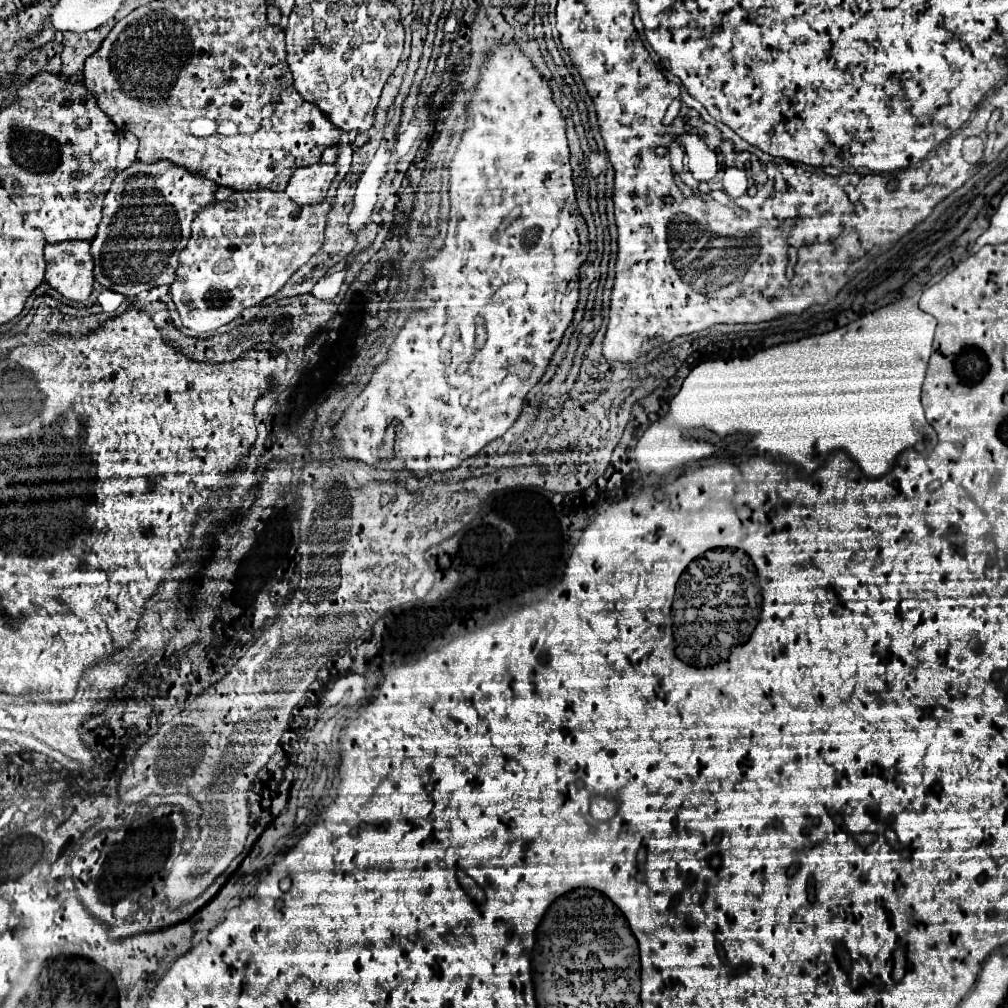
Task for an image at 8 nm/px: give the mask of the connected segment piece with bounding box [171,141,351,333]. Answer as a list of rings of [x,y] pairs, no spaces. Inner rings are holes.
[[[341,141],[337,149],[337,177],[323,203],[299,207],[287,199],[287,193],[269,189],[239,191],[227,201],[205,207],[193,219],[193,235],[179,255],[177,275],[171,285],[173,303],[187,329],[209,333],[231,323],[243,309],[275,295],[319,251],[331,201],[351,165],[349,143]]]

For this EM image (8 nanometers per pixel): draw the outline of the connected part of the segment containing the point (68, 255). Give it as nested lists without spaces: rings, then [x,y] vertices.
[[[87,241],[45,245],[45,281],[69,301],[85,301],[93,291],[93,259]]]

